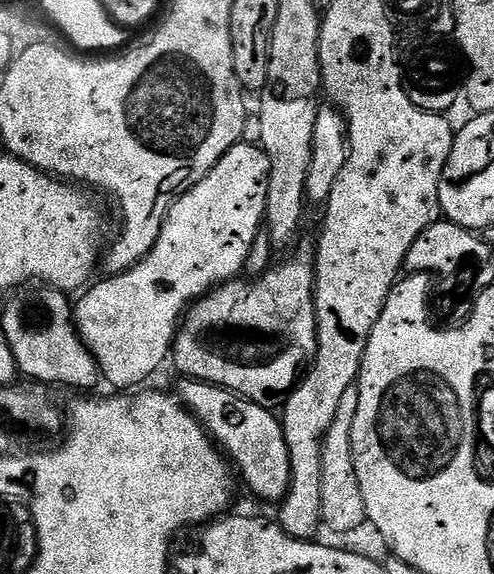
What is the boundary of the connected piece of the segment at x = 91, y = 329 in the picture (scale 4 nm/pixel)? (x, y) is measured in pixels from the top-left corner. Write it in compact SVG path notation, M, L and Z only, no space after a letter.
M242 142L235 144L220 158L217 166L213 166L213 170L197 182L197 186L176 199L163 220L161 234L153 250L149 250L144 260L133 265L128 272L108 275L103 278L107 280L100 284L92 283L78 297L79 304L77 300L73 311L79 337L97 362L100 377L115 387L112 389L135 390L146 385L143 383L163 363L168 363L175 334L189 306L206 296L211 289L236 279L246 269L249 250L253 250L253 242L265 224L268 190L269 158L262 147Z

